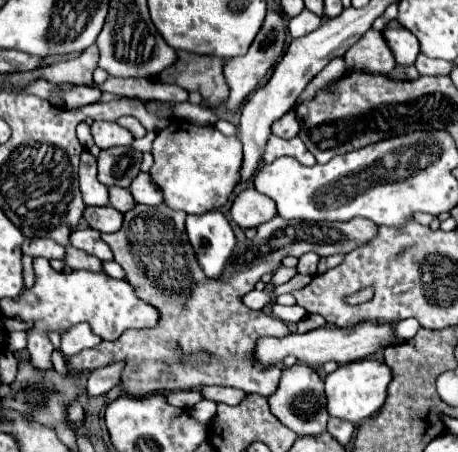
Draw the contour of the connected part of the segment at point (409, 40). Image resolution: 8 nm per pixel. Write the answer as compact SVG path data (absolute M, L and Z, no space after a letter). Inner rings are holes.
M385 28L383 36L397 60L397 68L393 68L389 72L389 78L393 80L407 80L405 76L405 68L413 66L417 56L419 56L419 40L415 38L415 34L407 32L405 28Z

